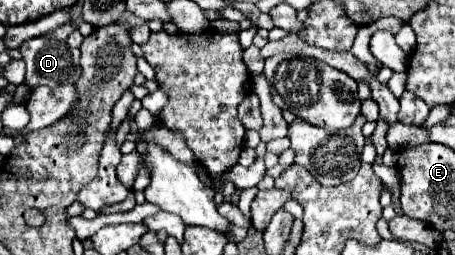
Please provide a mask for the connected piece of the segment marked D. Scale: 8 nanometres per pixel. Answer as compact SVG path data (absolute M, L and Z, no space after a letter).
M32 38L20 46L22 60L26 62L26 86L60 86L62 82L78 82L80 50L64 42L48 42L46 38Z

